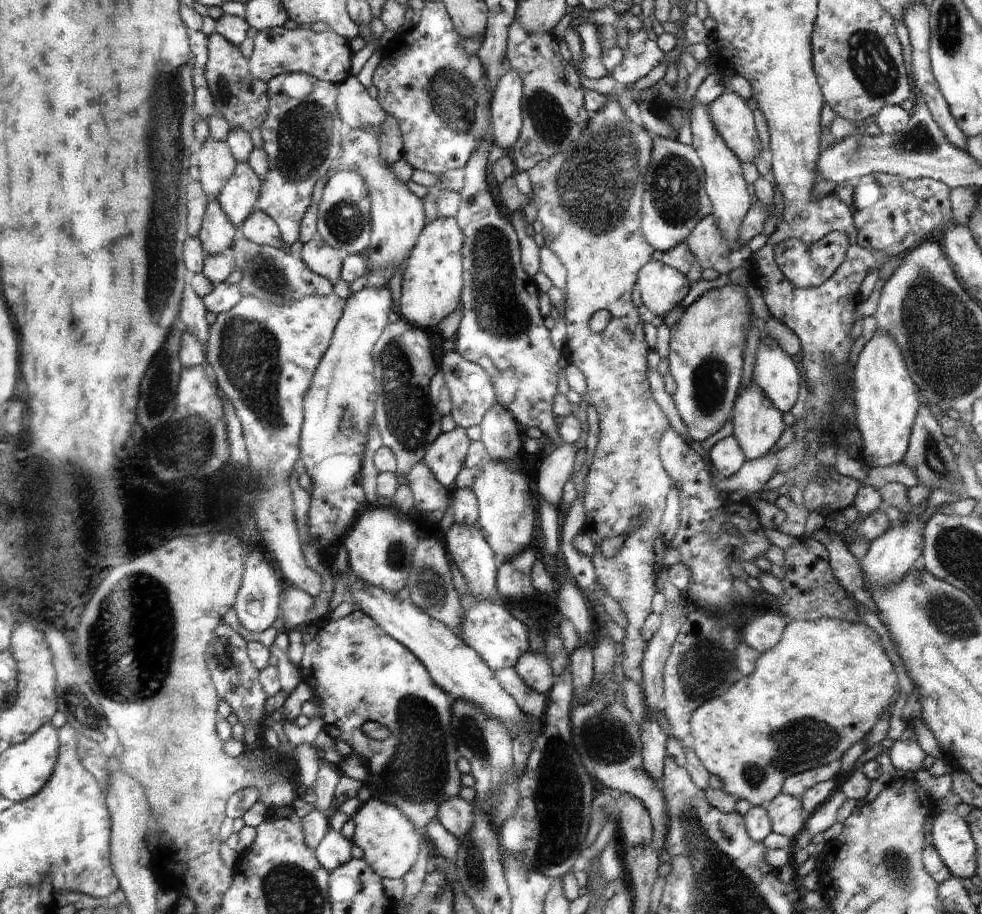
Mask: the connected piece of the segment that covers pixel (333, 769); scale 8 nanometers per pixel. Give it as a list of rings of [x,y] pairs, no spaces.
[[[320,760],[318,778],[314,782],[312,794],[316,794],[316,800],[313,805],[316,811],[329,816],[332,812],[332,800],[336,790],[336,785],[342,776],[340,770],[328,760]]]

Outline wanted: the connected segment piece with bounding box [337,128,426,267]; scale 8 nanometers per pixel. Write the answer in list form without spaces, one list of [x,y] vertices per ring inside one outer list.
[[[374,128],[350,129],[341,142],[341,158],[337,170],[356,171],[362,180],[365,180],[369,189],[369,199],[372,202],[372,238],[369,247],[364,252],[364,257],[369,267],[383,265],[398,266],[408,259],[410,252],[416,246],[418,236],[424,228],[424,206],[420,198],[412,194],[406,183],[400,182],[392,170],[392,165],[382,160],[381,142],[379,133]]]

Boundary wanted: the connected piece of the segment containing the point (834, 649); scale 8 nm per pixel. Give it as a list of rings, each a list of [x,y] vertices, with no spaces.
[[[819,618],[815,621],[808,621],[805,619],[790,621],[790,624],[786,625],[782,633],[780,642],[776,644],[772,650],[759,654],[758,660],[756,660],[756,668],[752,674],[748,676],[742,675],[742,678],[735,682],[724,694],[720,694],[716,698],[709,700],[699,706],[692,712],[690,717],[691,734],[688,740],[688,744],[691,748],[694,748],[696,756],[700,758],[700,762],[704,764],[706,770],[711,775],[716,775],[722,780],[722,789],[724,792],[731,794],[736,800],[746,800],[754,806],[760,806],[764,802],[770,802],[781,793],[782,787],[785,784],[785,780],[790,776],[809,771],[810,769],[820,768],[830,763],[834,763],[836,760],[840,761],[842,754],[852,746],[868,735],[873,730],[878,722],[878,716],[882,716],[884,712],[888,712],[896,702],[896,692],[900,695],[900,686],[896,684],[896,674],[894,674],[894,668],[890,664],[890,660],[886,658],[884,654],[883,646],[880,646],[880,636],[870,628],[868,625],[860,622],[848,622],[840,619]]]

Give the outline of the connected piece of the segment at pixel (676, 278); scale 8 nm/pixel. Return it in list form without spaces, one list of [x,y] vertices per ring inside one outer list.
[[[650,261],[641,268],[638,290],[643,305],[663,318],[688,294],[688,280],[678,269],[660,261]]]

